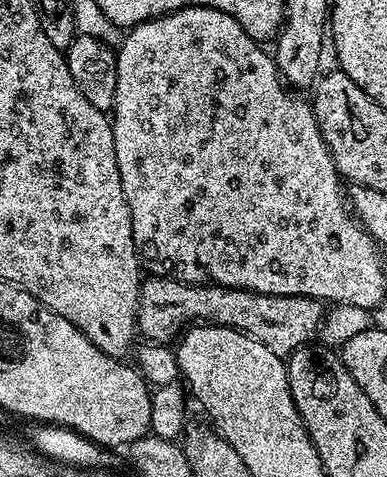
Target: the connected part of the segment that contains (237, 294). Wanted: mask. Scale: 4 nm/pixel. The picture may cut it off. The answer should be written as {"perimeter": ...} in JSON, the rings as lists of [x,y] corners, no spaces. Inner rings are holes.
{"perimeter":[[[153,276],[141,286],[141,296],[137,299],[136,331],[145,335],[149,342],[173,342],[180,337],[187,326],[198,322],[218,324],[224,328],[234,328],[236,332],[245,332],[255,342],[263,342],[271,354],[285,358],[297,348],[308,345],[309,340],[318,335],[319,329],[327,316],[327,308],[314,296],[268,296],[258,292],[248,292],[242,288],[224,288],[221,284],[187,284],[184,280],[174,280],[168,276]]]}

